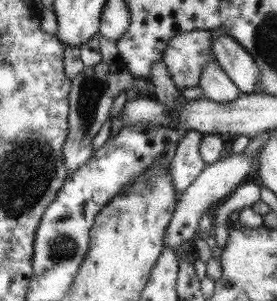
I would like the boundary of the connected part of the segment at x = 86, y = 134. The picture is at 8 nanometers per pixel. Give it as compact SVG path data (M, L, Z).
M97 62L90 66L82 66L82 70L71 80L70 91L68 94L68 113L67 113L67 135L61 147L61 160L65 166L65 172L77 169L89 160L91 154L95 152L92 148L91 140L101 125L109 121L109 111L114 103L114 98L119 93L126 92L129 88L136 87L138 96L153 96L153 87L147 78L133 79L127 70L117 66L111 68L103 62Z

